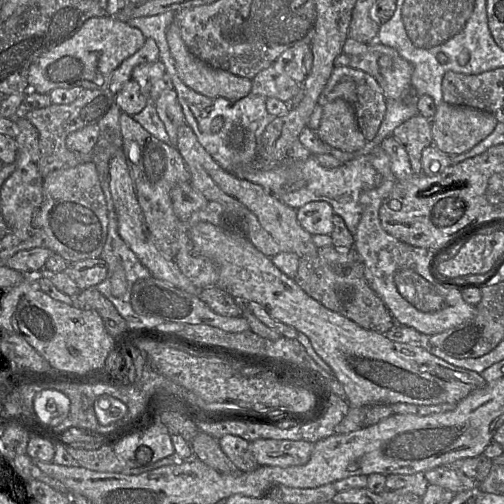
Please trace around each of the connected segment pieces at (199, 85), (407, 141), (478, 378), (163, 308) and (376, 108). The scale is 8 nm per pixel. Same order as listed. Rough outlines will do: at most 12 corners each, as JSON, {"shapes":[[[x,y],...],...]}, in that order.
{"shapes":[[[174,20],[166,39],[180,78],[192,90],[230,101],[252,80],[213,68],[185,45]],[[417,114],[392,136],[407,152],[413,175],[432,145],[431,121]],[[188,228],[217,286],[303,333],[350,406],[458,403],[480,373],[331,311],[247,237]],[[153,276],[131,292],[137,314],[162,324],[250,330],[245,317],[219,315],[199,298]],[[335,66],[317,103],[338,98],[353,107],[367,142],[387,100],[373,76]]]}

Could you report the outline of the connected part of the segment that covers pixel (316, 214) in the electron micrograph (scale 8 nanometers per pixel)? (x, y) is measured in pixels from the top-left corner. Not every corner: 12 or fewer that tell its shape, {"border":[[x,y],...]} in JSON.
{"border":[[306,203],[296,210],[299,224],[311,235],[333,231],[332,206]]}

